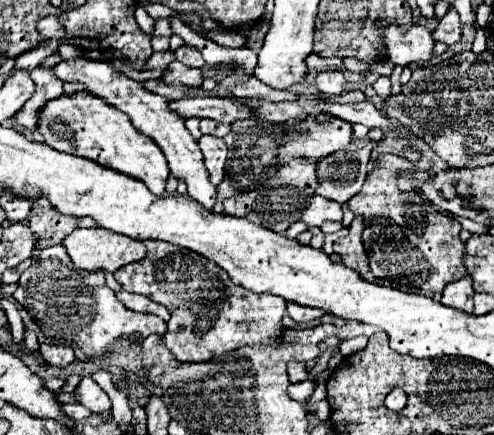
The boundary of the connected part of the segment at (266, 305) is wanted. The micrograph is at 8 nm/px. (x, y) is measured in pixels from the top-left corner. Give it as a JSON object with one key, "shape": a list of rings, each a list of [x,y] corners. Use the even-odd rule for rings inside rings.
{"shape":[[[143,242],[147,256],[115,272],[115,280],[127,292],[143,294],[163,304],[171,318],[163,336],[165,346],[181,362],[207,362],[225,352],[251,344],[273,344],[279,336],[287,300],[271,294],[255,294],[235,286],[215,262],[169,242]]]}

